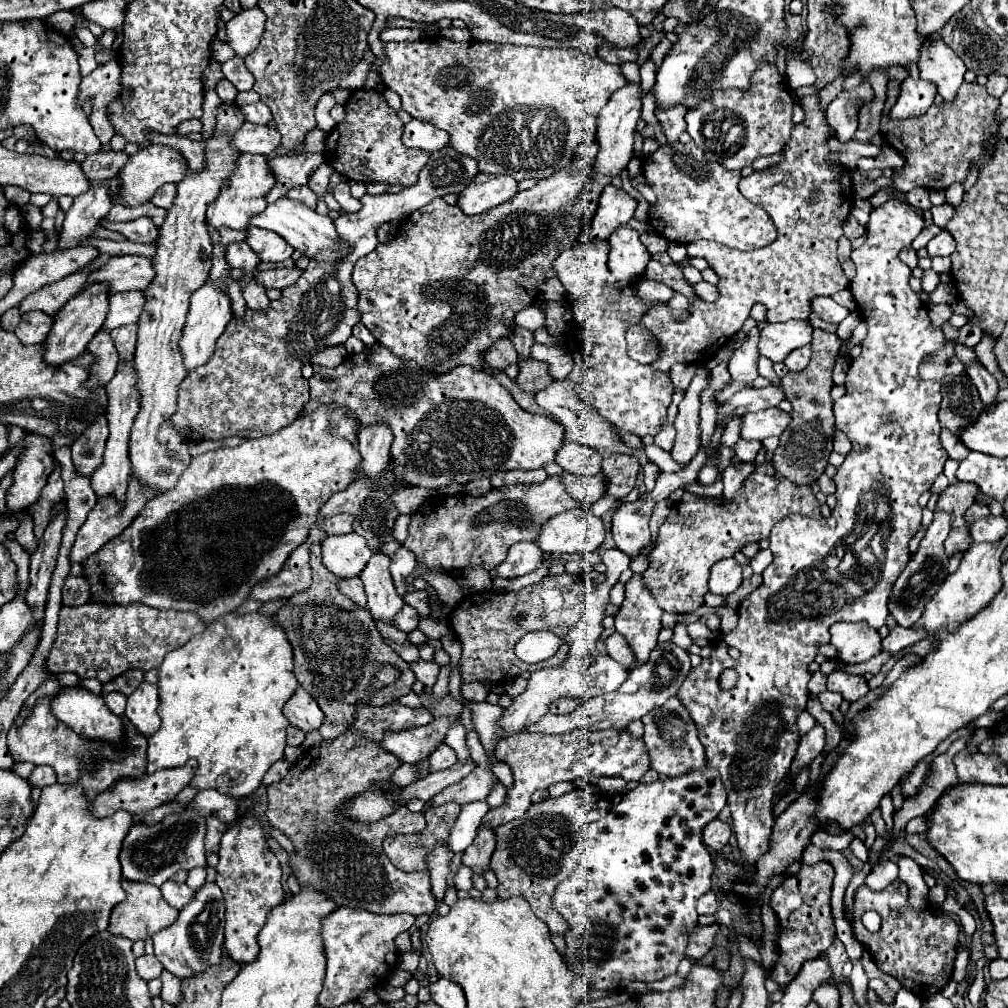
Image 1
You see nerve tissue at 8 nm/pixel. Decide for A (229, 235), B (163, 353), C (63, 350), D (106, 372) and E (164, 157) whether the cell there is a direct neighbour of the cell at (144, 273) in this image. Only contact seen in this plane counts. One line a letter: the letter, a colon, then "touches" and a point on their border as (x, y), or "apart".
A: apart
B: touches (154, 275)
C: touches (99, 282)
D: apart
E: apart

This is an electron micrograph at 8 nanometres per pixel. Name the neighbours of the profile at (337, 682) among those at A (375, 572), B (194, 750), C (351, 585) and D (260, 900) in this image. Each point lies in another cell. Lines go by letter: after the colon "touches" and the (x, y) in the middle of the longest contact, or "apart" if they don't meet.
A: touches (370, 612)
B: touches (292, 648)
C: touches (348, 596)
D: apart

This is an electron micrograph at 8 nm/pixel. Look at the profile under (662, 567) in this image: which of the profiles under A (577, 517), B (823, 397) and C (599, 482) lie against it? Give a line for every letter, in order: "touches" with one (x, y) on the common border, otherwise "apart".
A: apart
B: touches (786, 477)
C: apart

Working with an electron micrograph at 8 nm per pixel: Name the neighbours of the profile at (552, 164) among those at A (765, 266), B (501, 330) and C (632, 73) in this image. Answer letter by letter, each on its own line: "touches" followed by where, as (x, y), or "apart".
A: apart
B: touches (554, 173)
C: touches (623, 74)

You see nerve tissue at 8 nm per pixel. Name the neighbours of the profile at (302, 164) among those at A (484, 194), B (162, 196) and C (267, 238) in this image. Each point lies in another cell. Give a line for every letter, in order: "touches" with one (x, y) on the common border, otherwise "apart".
A: apart
B: apart
C: apart

